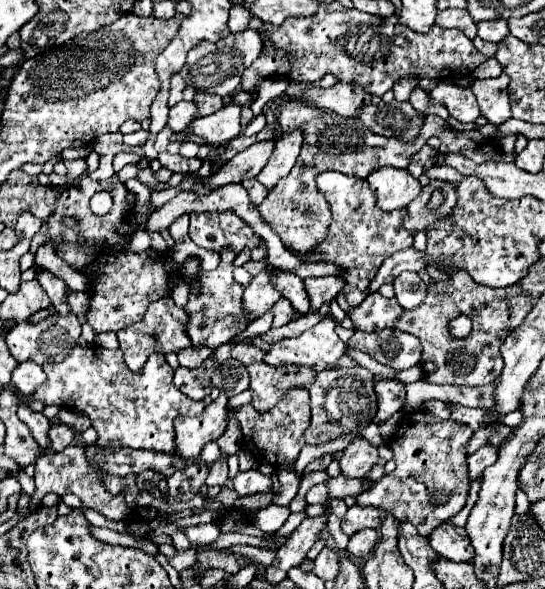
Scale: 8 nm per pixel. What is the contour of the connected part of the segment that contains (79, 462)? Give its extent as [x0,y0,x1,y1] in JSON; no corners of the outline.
[28,446,132,520]

